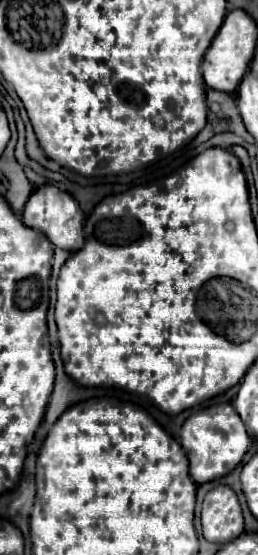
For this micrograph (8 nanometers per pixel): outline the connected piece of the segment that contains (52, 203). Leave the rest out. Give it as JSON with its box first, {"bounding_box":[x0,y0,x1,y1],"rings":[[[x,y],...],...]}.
{"bounding_box":[22,186,84,252],"rings":[[[40,186],[32,192],[30,200],[26,202],[22,220],[28,228],[34,228],[42,234],[48,236],[48,240],[68,252],[76,252],[80,250],[80,246],[84,246],[84,232],[82,232],[82,224],[84,224],[84,212],[80,210],[78,202],[68,194],[58,190],[56,186]]]}

